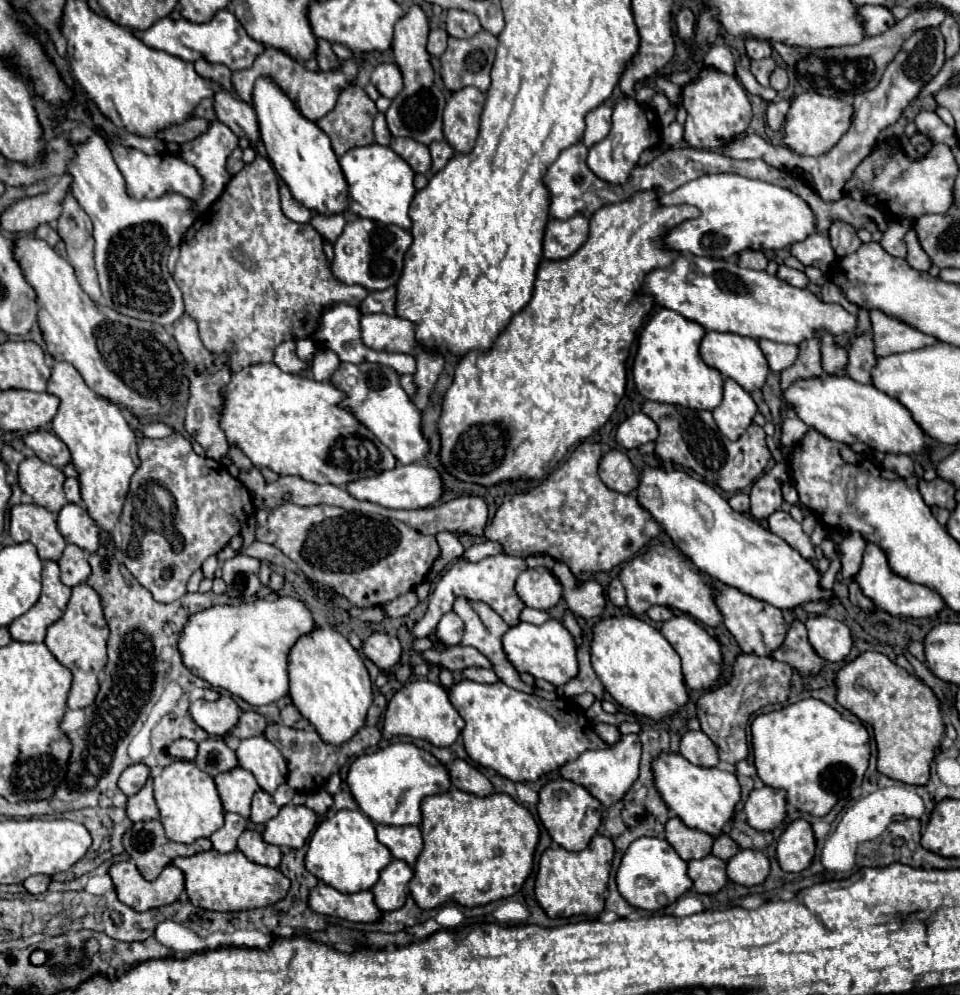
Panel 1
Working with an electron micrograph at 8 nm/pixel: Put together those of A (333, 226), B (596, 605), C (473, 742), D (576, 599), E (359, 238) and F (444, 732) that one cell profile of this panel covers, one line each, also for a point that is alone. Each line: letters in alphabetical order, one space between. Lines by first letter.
A
B D
C
E
F

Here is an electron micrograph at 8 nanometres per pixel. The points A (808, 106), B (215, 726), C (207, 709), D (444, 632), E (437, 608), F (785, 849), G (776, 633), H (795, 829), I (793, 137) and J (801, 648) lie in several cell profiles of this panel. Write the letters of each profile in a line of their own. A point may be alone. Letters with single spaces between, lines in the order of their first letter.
A I
B C
D
E
F H
G
J

